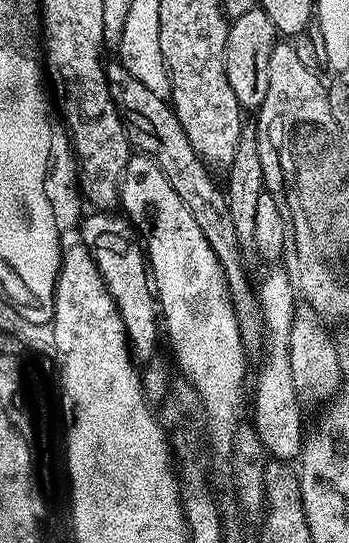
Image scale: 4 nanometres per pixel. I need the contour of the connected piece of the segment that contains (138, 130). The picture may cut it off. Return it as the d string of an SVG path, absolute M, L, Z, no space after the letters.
M113 62L112 65L109 63L105 69L111 98L123 113L124 128L131 147L155 159L162 168L163 174L170 180L174 192L177 192L182 202L190 208L194 220L197 221L206 240L210 242L210 246L214 249L224 269L224 278L235 308L236 319L239 322L240 339L243 341L244 349L248 352L259 351L263 347L265 334L259 299L255 287L252 288L246 274L244 251L236 236L225 191L215 186L207 163L190 144L176 116L176 111L172 109L169 101L155 96L146 84L139 83L119 62Z

